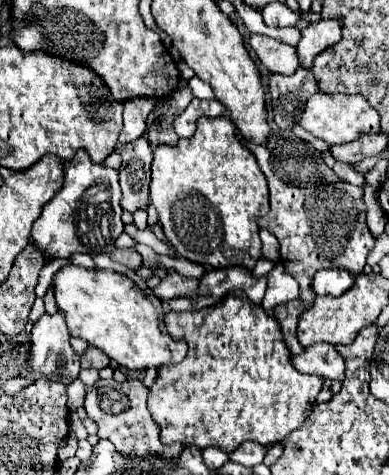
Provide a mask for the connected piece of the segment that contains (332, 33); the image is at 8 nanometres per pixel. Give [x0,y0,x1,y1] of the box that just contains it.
[298,18,342,68]

